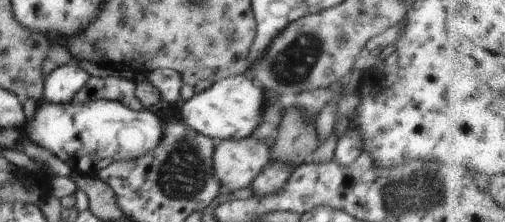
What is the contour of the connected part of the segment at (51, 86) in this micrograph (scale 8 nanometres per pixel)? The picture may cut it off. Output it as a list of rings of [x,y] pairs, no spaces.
[[[78,63],[57,67],[45,78],[43,101],[50,104],[68,104],[74,101],[78,90],[86,86],[90,75]]]

